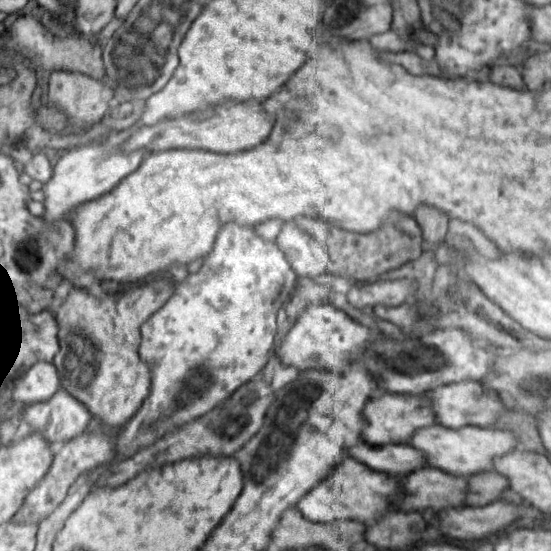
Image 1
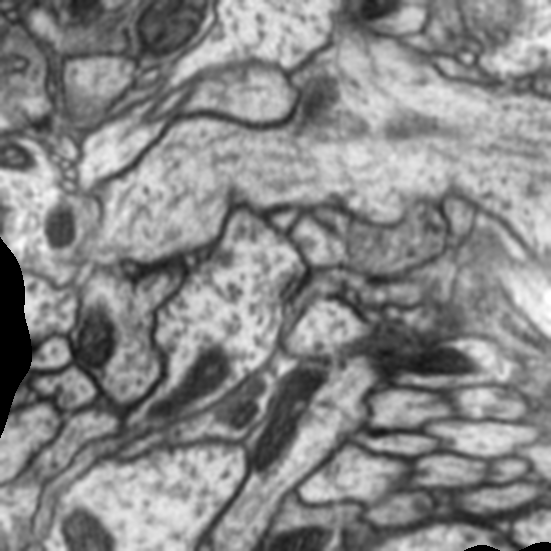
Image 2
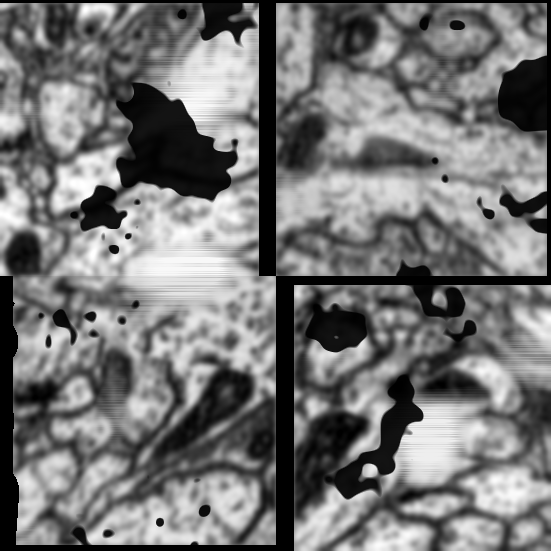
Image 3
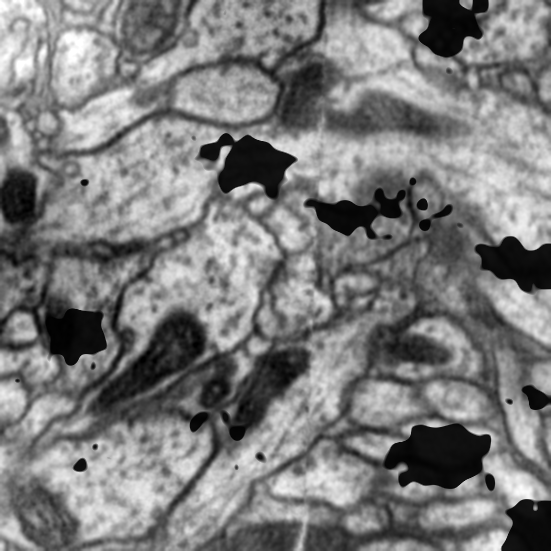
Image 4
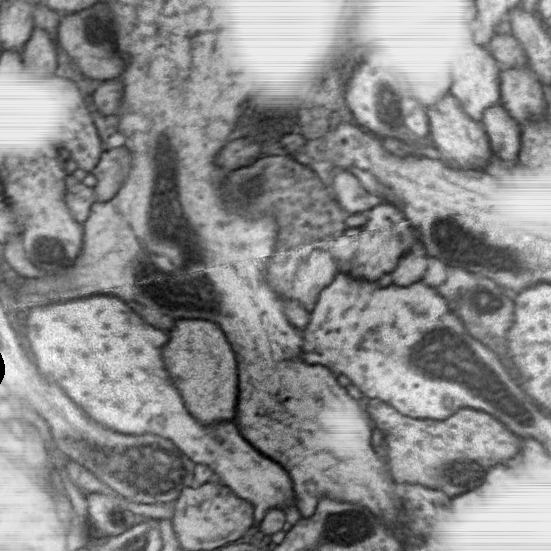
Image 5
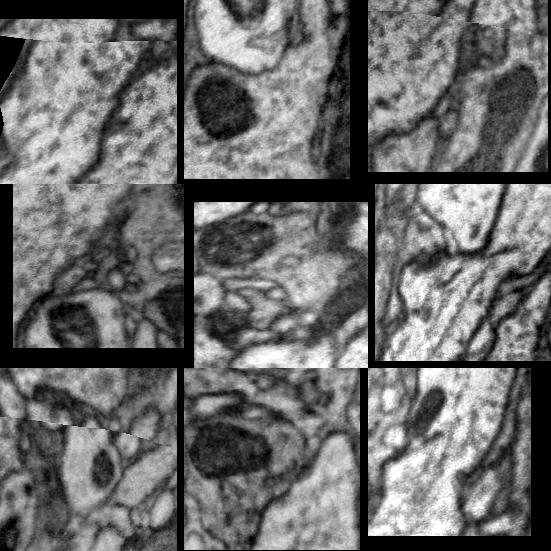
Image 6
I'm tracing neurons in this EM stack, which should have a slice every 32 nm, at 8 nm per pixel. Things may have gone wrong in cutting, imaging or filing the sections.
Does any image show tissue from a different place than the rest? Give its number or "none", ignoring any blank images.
6

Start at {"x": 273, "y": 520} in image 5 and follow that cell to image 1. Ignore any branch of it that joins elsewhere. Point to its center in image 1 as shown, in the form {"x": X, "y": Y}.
{"x": 39, "y": 169}

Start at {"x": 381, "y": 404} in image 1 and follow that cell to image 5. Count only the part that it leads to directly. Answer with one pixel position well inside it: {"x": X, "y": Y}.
{"x": 459, "y": 137}

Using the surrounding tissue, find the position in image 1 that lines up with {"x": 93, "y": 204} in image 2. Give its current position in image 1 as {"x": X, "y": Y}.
{"x": 63, "y": 228}

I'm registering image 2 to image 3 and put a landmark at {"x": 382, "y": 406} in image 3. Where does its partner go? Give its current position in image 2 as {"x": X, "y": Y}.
{"x": 373, "y": 372}

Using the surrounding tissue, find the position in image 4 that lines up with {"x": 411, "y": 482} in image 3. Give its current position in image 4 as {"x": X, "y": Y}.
{"x": 350, "y": 419}

